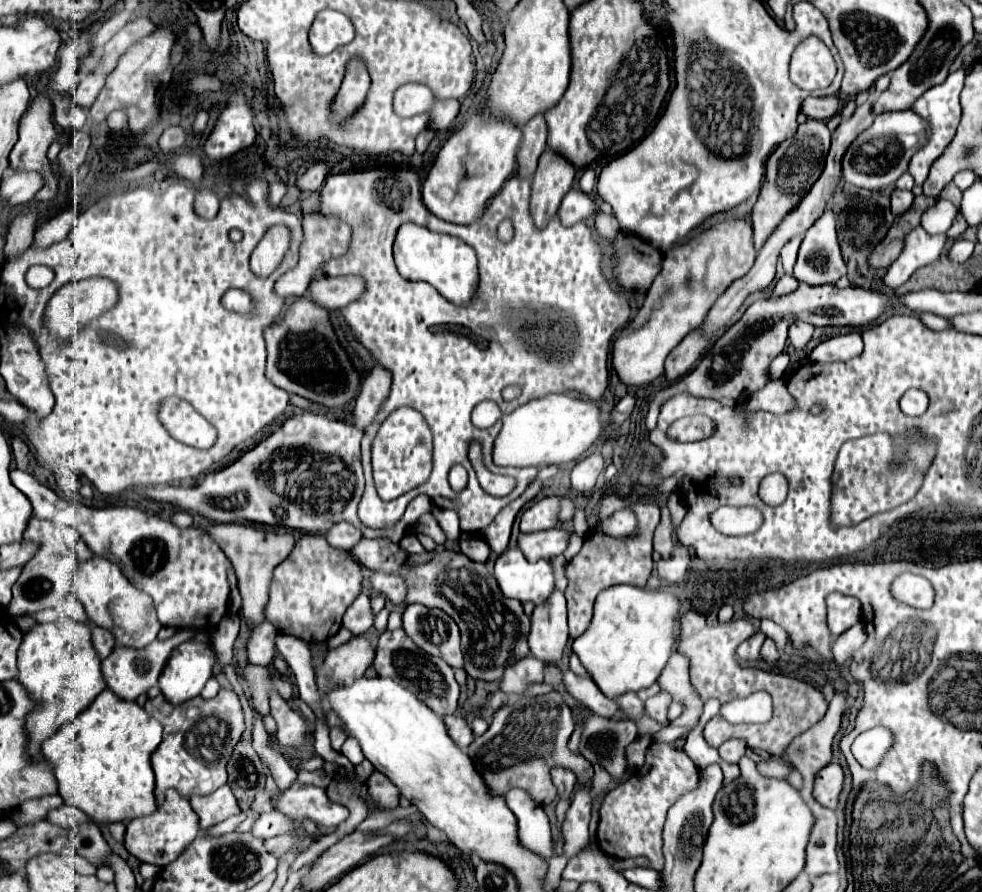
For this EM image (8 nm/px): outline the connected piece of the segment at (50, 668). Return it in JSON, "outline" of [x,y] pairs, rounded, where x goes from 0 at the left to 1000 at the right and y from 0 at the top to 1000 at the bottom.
{"outline":[[[70,692],[58,694],[54,698],[38,698],[23,712],[17,737],[19,766],[38,788],[42,788],[27,804],[30,844],[38,849],[42,833],[52,826],[62,813],[91,793],[109,768],[103,757],[103,739],[95,725],[91,698],[78,698]]]}

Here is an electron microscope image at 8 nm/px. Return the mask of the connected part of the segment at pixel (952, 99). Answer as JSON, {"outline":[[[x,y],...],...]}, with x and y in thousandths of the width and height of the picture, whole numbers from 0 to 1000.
{"outline":[[[975,77],[973,82],[968,82],[964,86],[964,91],[960,91],[958,95],[954,98],[948,98],[946,102],[942,102],[932,115],[930,115],[930,124],[940,131],[944,138],[946,138],[946,158],[930,174],[928,183],[926,183],[926,194],[928,198],[932,201],[932,205],[940,207],[940,203],[944,201],[944,194],[946,194],[946,187],[950,185],[950,180],[954,176],[958,176],[958,172],[962,169],[962,165],[968,160],[968,156],[973,154],[973,147],[975,147],[975,140],[979,136],[979,115],[977,115],[977,107],[979,107],[979,100],[981,100],[981,91],[983,91],[983,80],[981,77]]]}

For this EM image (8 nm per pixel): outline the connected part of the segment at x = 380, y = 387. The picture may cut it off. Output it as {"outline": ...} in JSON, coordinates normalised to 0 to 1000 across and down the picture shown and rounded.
{"outline":[[[382,409],[378,418],[372,423],[368,432],[368,443],[364,445],[364,452],[359,459],[359,476],[364,481],[372,481],[374,476],[380,474],[390,450],[396,445],[398,427],[400,427],[398,416],[390,414],[388,409]]]}

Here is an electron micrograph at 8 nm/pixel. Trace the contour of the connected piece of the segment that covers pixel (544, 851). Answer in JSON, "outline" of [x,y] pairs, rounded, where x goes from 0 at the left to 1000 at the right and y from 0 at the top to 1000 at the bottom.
{"outline":[[[522,885],[514,891],[518,907],[526,916],[529,927],[529,945],[547,956],[549,961],[561,961],[563,959],[563,943],[561,943],[561,929],[559,918],[553,911],[551,902],[545,902],[545,898],[531,889],[529,885]]]}

